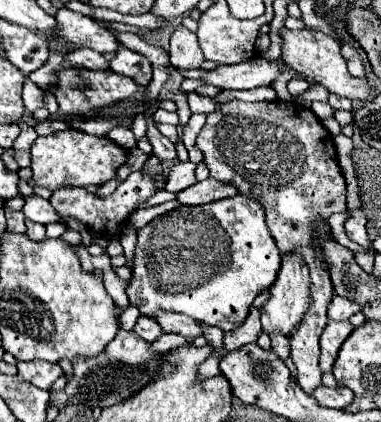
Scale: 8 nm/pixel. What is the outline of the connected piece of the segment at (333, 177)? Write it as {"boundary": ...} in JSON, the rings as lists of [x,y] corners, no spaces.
{"boundary":[[[230,100],[226,104],[220,104],[214,112],[206,114],[206,124],[202,126],[200,134],[196,138],[196,148],[203,154],[203,163],[208,166],[210,176],[218,178],[222,182],[234,184],[240,188],[240,194],[252,194],[258,196],[262,206],[266,208],[266,224],[278,244],[278,250],[282,254],[298,254],[304,258],[308,270],[310,270],[310,294],[312,294],[312,308],[306,316],[306,320],[298,326],[298,332],[290,338],[292,346],[292,362],[298,370],[298,384],[304,390],[304,394],[312,396],[314,390],[322,384],[322,372],[318,366],[318,340],[320,334],[326,328],[328,322],[328,304],[334,296],[330,276],[326,272],[326,264],[322,260],[320,242],[316,242],[316,234],[330,232],[328,224],[318,224],[318,218],[324,222],[334,212],[346,210],[346,182],[342,176],[342,170],[338,166],[336,158],[336,146],[332,140],[332,134],[324,128],[324,124],[318,120],[318,116],[296,102],[286,100],[272,100],[272,102],[242,102],[242,100]]]}

